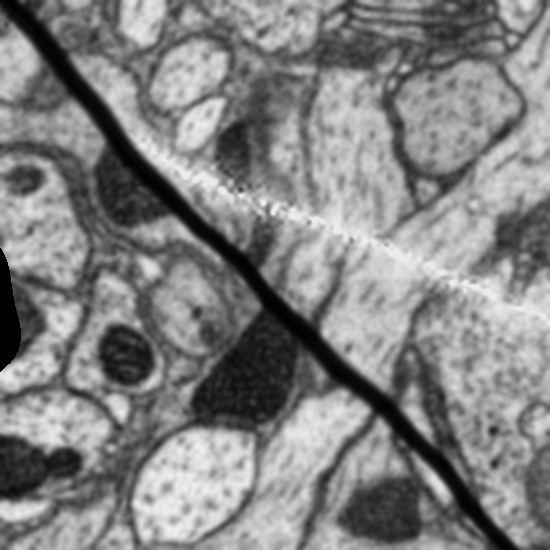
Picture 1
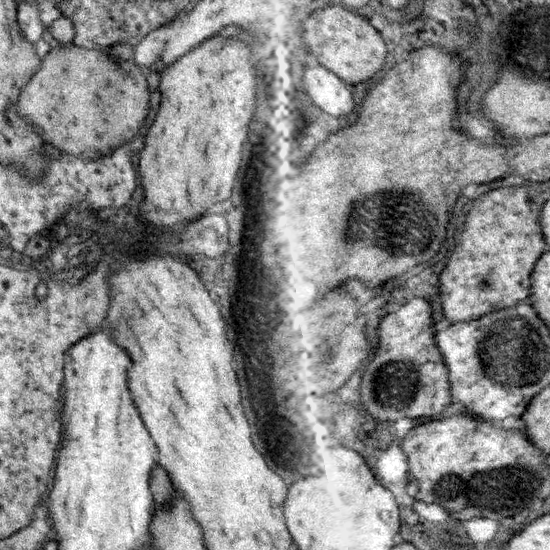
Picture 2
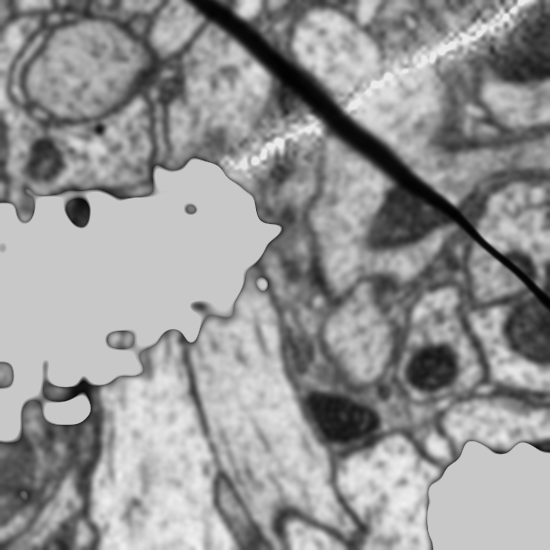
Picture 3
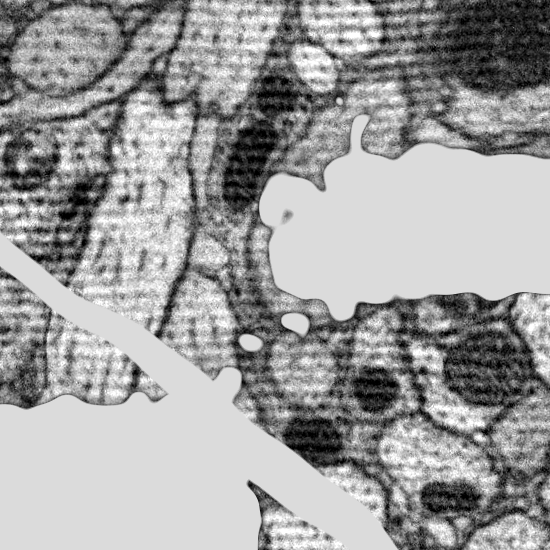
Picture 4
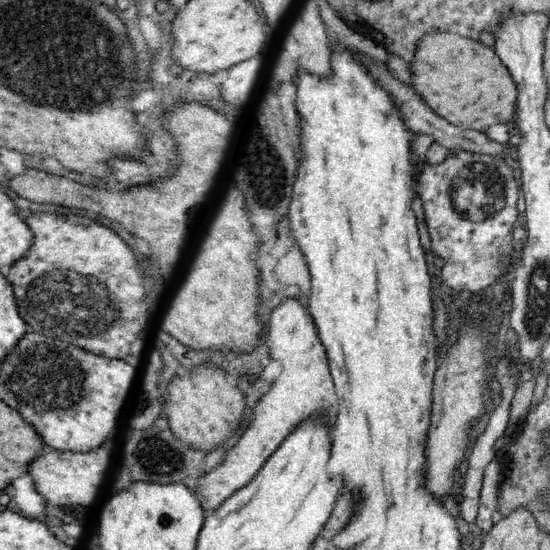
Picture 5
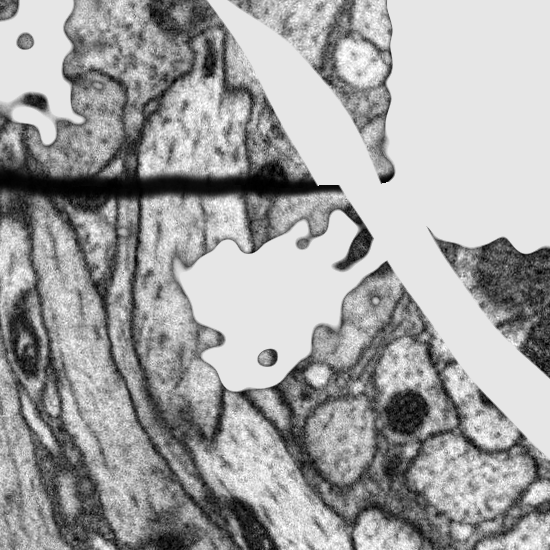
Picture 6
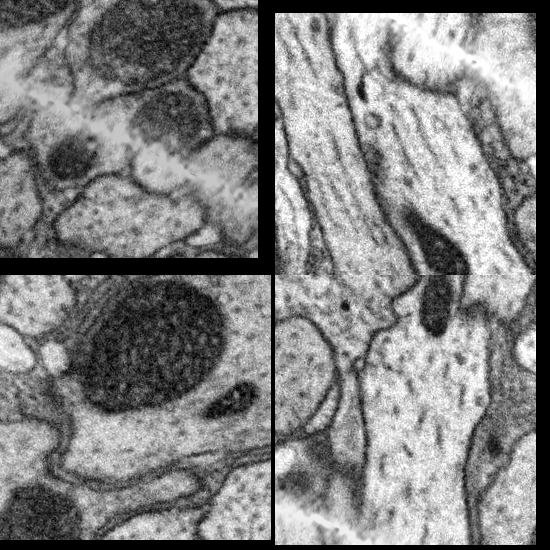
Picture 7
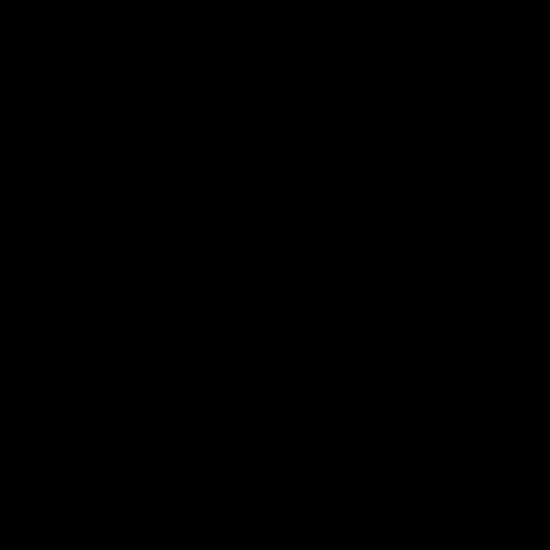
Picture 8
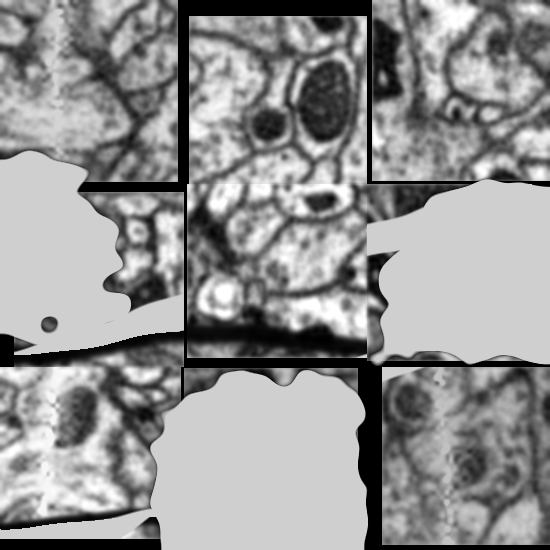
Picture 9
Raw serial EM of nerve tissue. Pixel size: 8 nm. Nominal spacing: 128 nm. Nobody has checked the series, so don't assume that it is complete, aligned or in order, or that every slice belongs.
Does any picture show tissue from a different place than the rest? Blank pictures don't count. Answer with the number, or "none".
9

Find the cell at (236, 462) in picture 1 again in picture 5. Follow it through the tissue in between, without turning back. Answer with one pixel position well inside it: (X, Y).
(146, 535)

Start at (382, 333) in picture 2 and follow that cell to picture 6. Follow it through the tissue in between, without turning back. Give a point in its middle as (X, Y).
(411, 399)

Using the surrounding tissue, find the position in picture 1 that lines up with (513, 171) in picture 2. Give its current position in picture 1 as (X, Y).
(41, 141)

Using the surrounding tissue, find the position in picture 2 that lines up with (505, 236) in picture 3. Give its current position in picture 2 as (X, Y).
(475, 247)

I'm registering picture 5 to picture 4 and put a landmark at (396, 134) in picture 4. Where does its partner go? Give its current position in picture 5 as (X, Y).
(150, 155)

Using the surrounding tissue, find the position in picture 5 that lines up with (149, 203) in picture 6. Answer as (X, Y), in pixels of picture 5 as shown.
(407, 205)

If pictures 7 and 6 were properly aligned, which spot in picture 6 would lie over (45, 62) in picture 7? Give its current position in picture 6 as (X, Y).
(386, 326)

